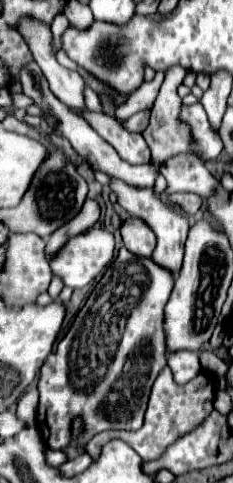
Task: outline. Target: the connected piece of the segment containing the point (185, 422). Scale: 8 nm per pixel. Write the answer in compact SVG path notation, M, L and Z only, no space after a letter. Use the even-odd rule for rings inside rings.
M166 366L154 386L152 386L152 392L150 392L150 400L148 400L148 410L146 410L146 418L144 418L144 426L136 432L122 432L122 430L108 430L108 432L100 432L96 434L88 446L86 446L86 452L88 456L92 458L92 462L98 460L100 456L100 450L106 442L114 440L114 438L120 438L124 442L128 442L142 458L142 462L150 462L150 460L156 460L160 458L160 454L174 442L178 440L180 436L184 436L186 432L190 432L192 428L196 428L214 408L214 378L210 374L198 374L194 380L190 380L188 384L184 386L178 386L176 382L172 382L172 376L170 376L170 368Z

